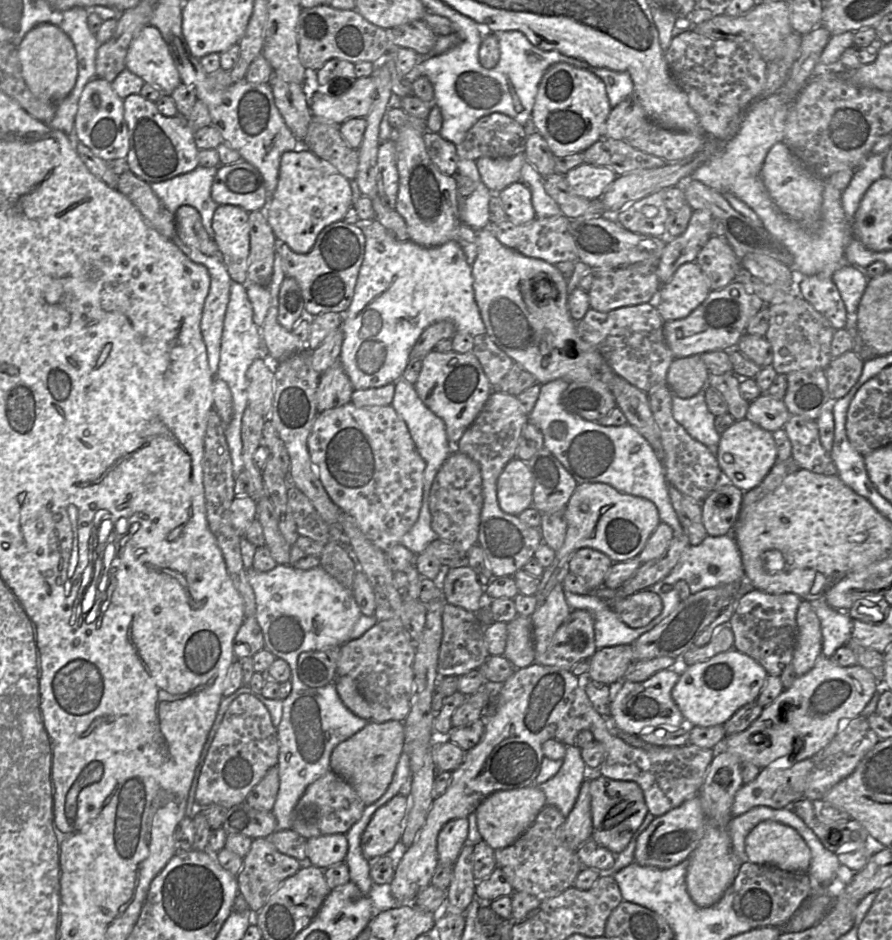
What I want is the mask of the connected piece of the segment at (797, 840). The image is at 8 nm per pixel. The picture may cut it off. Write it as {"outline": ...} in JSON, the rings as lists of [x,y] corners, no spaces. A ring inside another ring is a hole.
{"outline":[[[766,820],[758,823],[745,838],[746,860],[772,865],[786,871],[808,872],[811,851],[791,826]]]}

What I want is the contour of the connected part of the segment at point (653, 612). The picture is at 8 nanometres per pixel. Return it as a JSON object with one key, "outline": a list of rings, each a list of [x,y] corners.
{"outline":[[[638,591],[623,599],[602,599],[609,605],[620,619],[631,628],[641,628],[657,617],[663,608],[659,595],[650,591]]]}

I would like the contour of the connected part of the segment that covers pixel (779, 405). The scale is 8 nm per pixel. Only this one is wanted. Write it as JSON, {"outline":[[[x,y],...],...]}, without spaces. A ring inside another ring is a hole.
{"outline":[[[765,393],[749,403],[745,419],[772,433],[782,429],[789,416],[783,400]]]}

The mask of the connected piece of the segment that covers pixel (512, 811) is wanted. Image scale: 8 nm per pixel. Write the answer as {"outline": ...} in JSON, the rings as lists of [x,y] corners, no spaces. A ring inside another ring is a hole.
{"outline":[[[536,785],[496,791],[485,798],[476,809],[479,833],[492,849],[505,848],[514,843],[533,824],[545,806],[545,794]]]}

